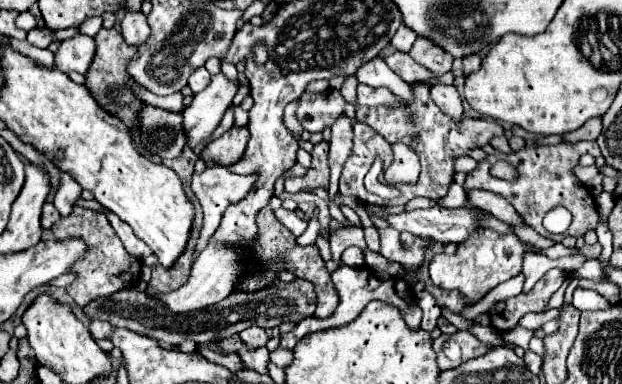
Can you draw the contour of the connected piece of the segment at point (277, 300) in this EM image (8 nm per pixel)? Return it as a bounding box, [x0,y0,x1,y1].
[82,278,316,346]

